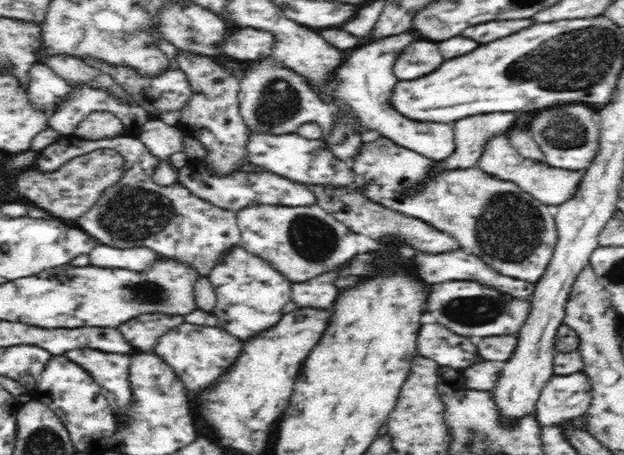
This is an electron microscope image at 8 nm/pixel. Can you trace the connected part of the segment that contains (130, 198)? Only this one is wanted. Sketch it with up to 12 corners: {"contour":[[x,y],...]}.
{"contour":[[62,135],[44,173],[100,149],[124,174],[78,220],[112,248],[146,246],[206,278],[239,244],[234,211],[153,181],[139,136]]}

